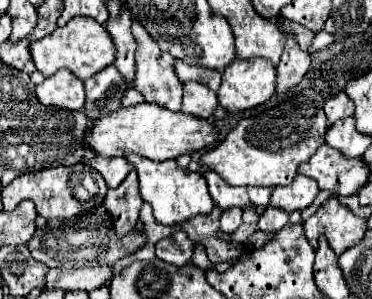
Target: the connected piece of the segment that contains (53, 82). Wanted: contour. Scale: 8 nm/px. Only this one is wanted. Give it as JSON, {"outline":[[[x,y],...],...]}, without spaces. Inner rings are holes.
{"outline":[[[59,70],[39,86],[35,86],[37,100],[43,106],[55,106],[65,110],[81,110],[85,104],[83,82],[69,70]]]}

